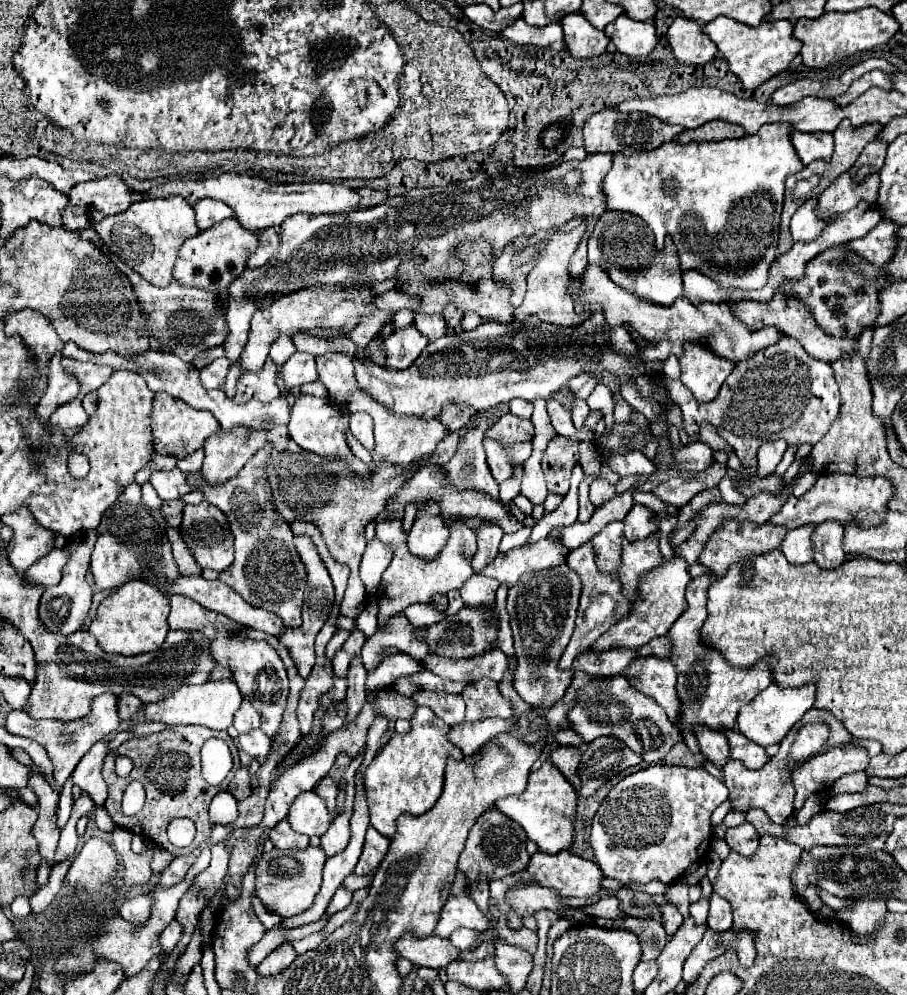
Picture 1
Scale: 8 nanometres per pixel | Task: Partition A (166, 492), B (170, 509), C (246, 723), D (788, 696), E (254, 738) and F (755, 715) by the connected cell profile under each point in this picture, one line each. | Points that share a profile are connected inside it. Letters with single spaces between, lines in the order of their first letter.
A
B
C
D F
E

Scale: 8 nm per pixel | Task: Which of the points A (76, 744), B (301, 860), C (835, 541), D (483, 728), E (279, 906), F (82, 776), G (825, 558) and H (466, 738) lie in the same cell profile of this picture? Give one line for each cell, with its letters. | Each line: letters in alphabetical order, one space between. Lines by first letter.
A
B E
C G
D H
F

